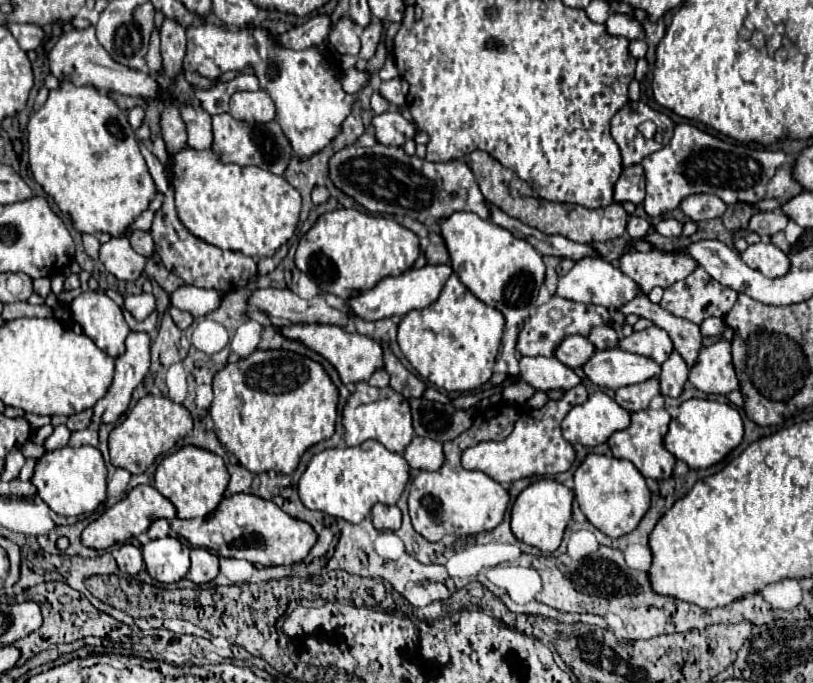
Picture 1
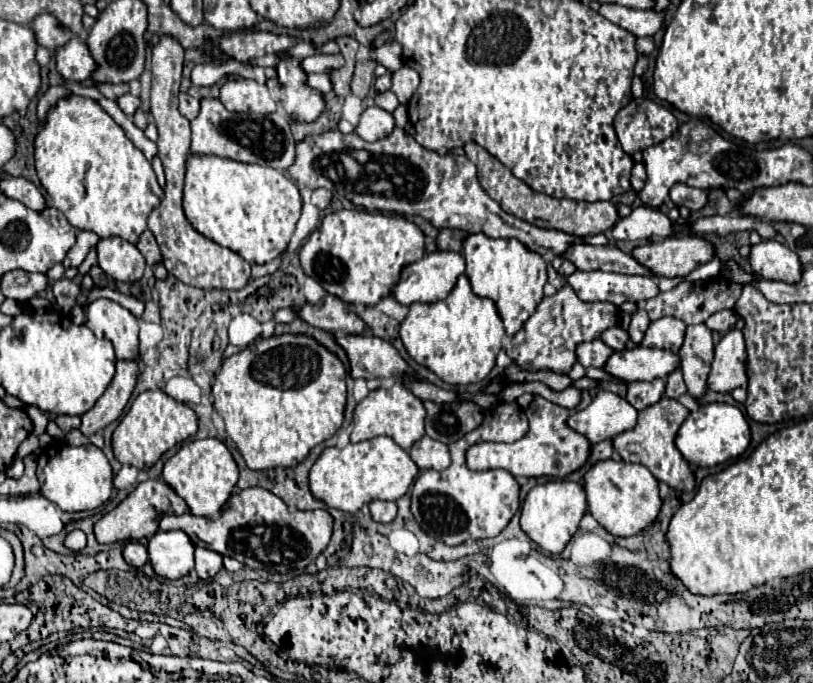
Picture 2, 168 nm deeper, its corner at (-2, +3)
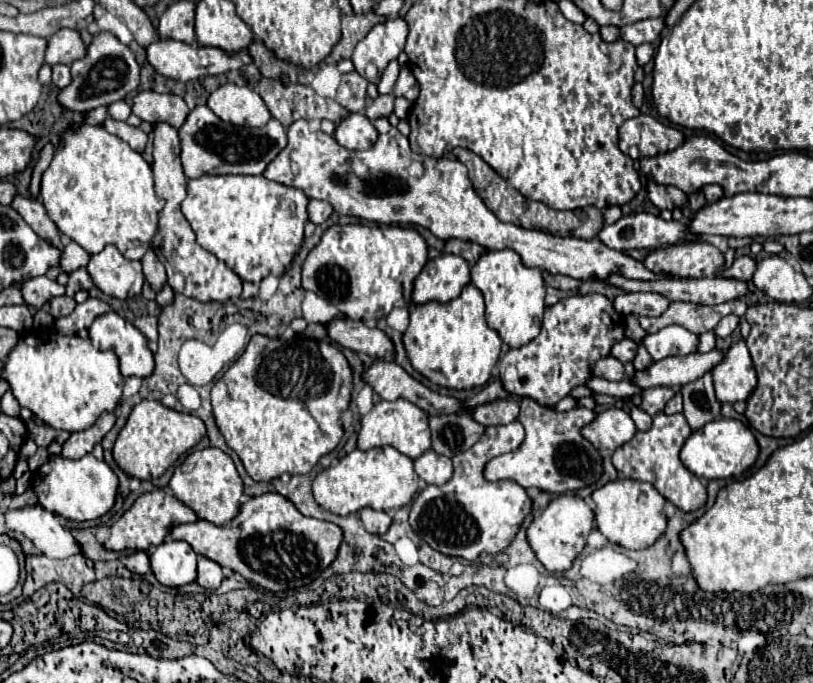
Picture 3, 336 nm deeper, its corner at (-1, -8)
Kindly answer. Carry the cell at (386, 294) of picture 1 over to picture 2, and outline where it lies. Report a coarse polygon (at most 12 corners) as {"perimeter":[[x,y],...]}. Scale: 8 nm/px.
{"perimeter":[[436,250],[392,288],[402,306],[444,300],[464,274],[462,254]]}

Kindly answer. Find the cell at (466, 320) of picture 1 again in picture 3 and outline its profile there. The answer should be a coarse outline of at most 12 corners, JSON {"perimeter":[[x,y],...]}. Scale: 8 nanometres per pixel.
{"perimeter":[[483,295],[413,305],[403,345],[431,383],[489,381],[503,341]]}

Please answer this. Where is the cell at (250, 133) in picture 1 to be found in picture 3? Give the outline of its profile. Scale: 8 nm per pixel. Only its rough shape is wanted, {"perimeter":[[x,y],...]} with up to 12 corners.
{"perimeter":[[197,105],[179,127],[187,179],[261,175],[287,145],[275,119],[223,123]]}

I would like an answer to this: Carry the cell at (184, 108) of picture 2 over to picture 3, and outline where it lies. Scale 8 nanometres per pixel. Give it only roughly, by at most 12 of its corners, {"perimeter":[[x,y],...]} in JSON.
{"perimeter":[[141,91],[133,113],[179,129],[189,107],[179,95]]}

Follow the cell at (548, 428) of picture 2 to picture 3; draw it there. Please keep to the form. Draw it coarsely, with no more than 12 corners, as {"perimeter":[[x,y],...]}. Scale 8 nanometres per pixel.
{"perimeter":[[521,399],[525,439],[487,463],[557,495],[599,481],[603,459],[581,435],[595,411],[559,413]]}

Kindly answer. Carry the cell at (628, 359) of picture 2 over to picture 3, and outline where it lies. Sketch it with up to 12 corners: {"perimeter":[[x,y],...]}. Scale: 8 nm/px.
{"perimeter":[[725,353],[665,357],[635,373],[633,383],[683,387],[711,371]]}

